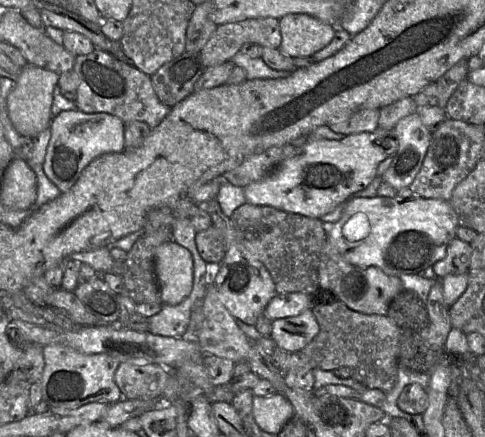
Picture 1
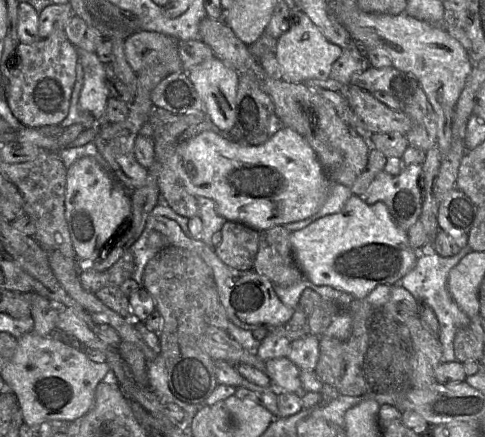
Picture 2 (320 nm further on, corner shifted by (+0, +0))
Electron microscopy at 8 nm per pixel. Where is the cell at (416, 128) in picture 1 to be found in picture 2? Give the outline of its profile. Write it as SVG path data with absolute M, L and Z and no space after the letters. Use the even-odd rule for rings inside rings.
M410 164L404 165L398 175L391 175L385 170L380 172L370 185L364 198L372 205L376 202L386 204L391 218L397 226L408 231L419 219L423 208L423 165Z

